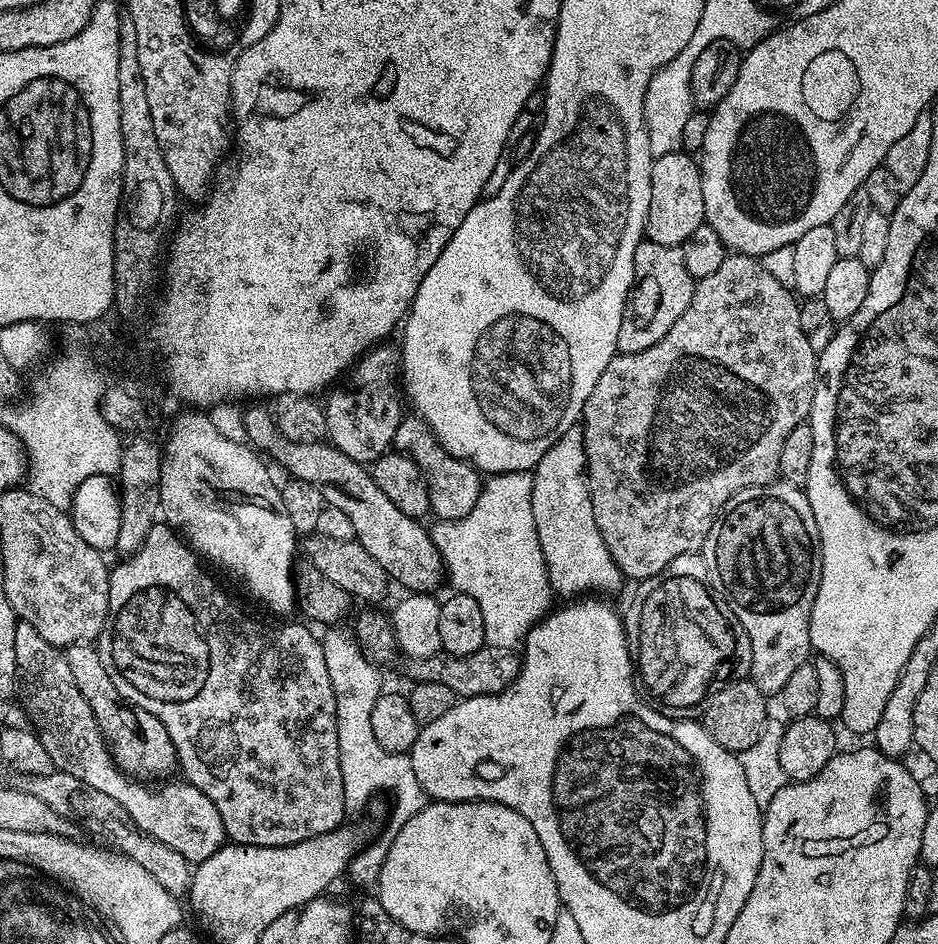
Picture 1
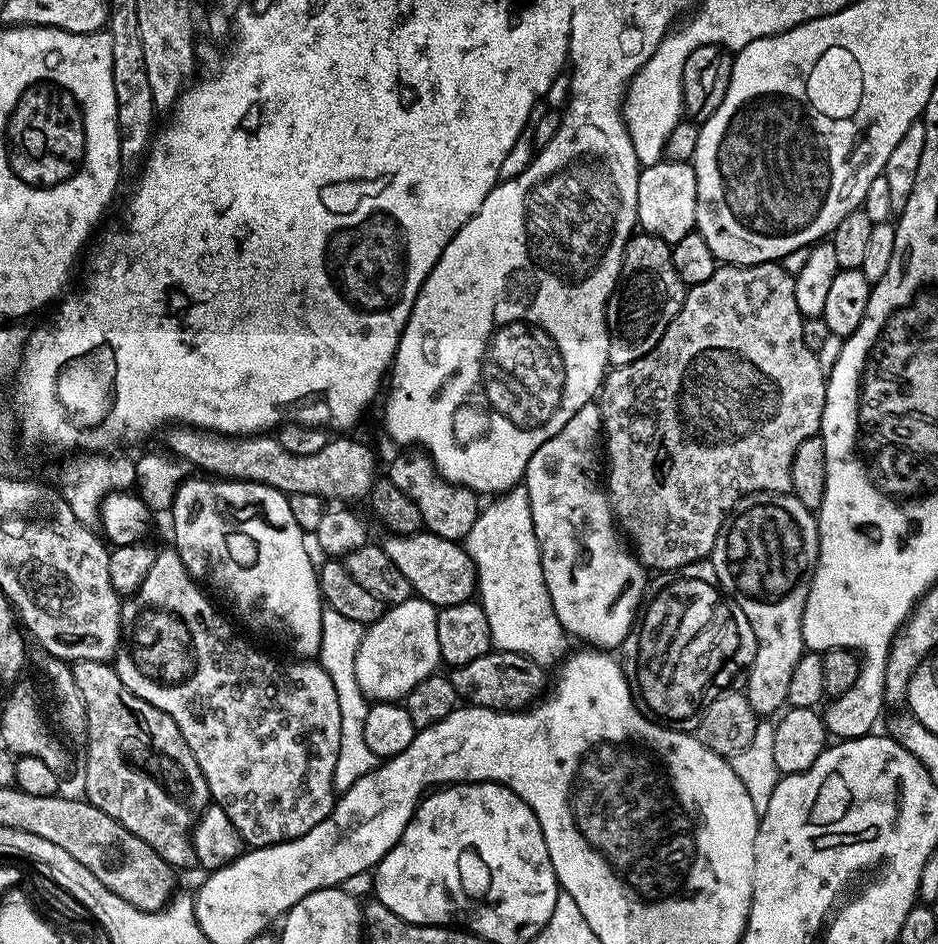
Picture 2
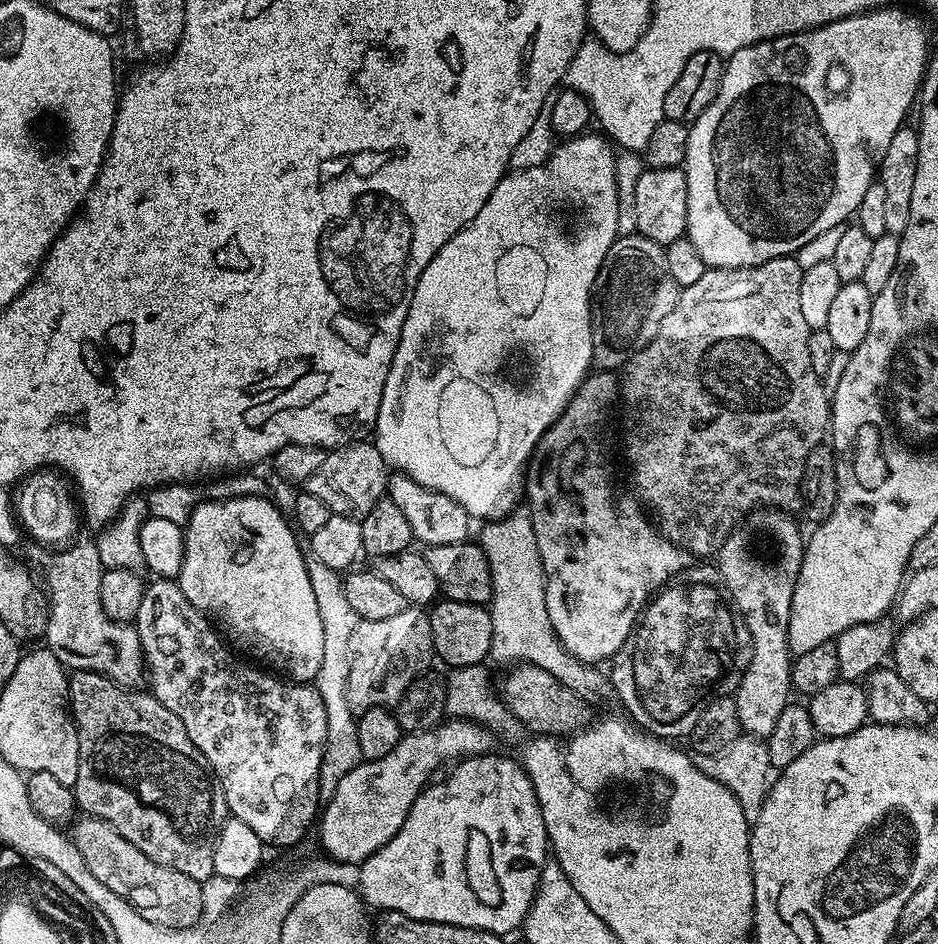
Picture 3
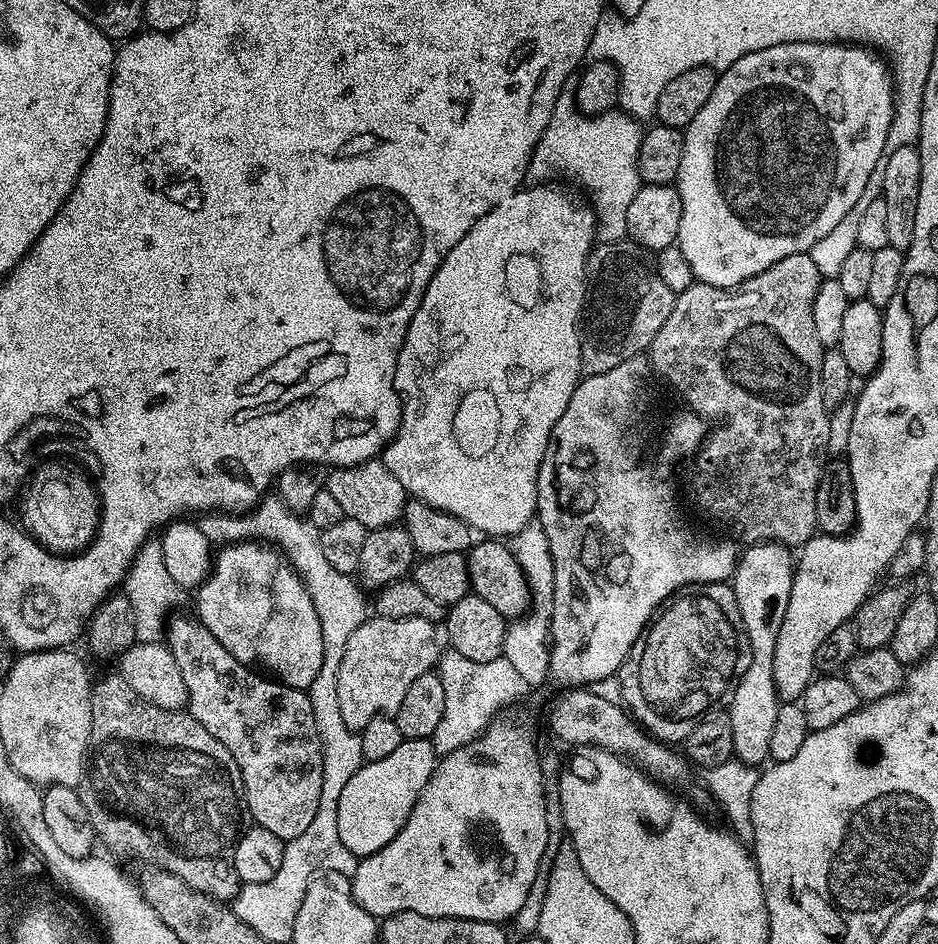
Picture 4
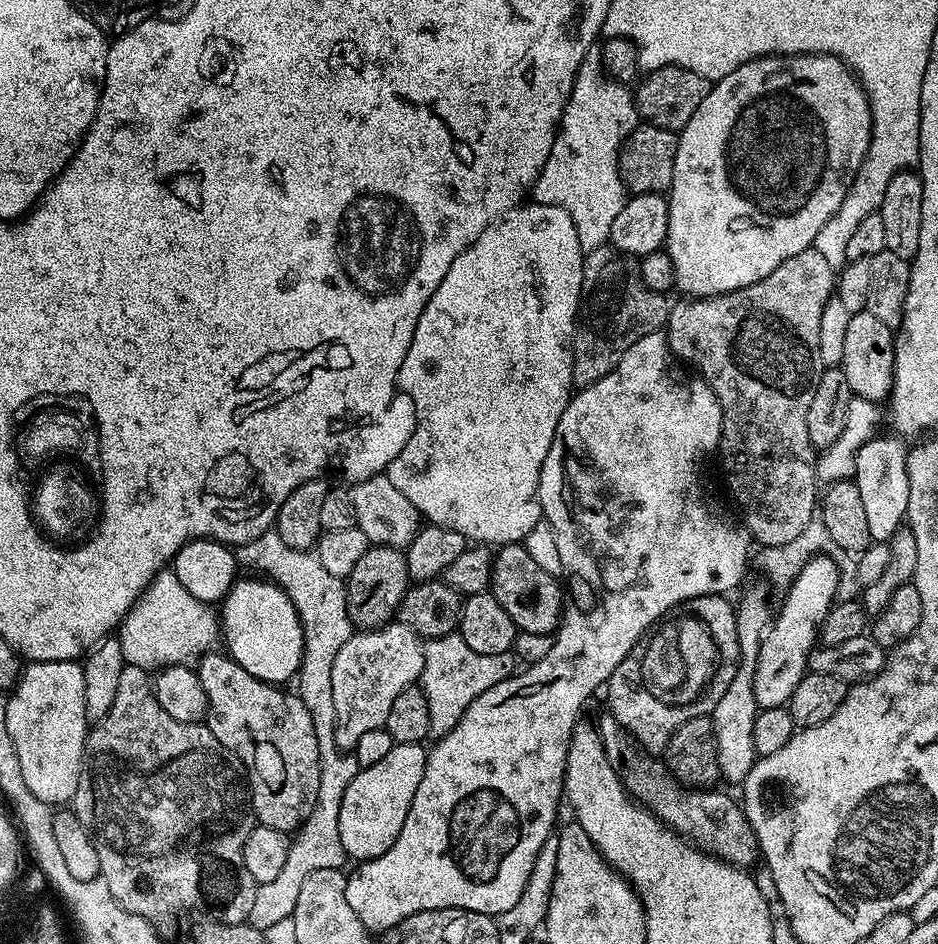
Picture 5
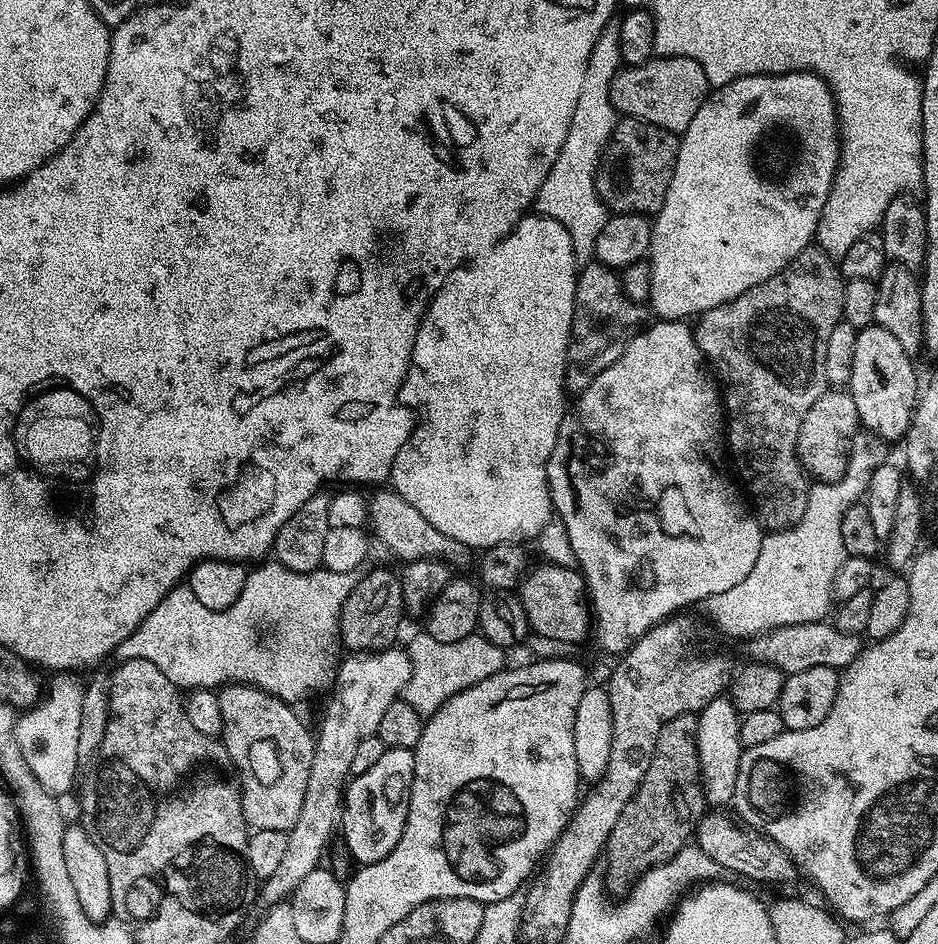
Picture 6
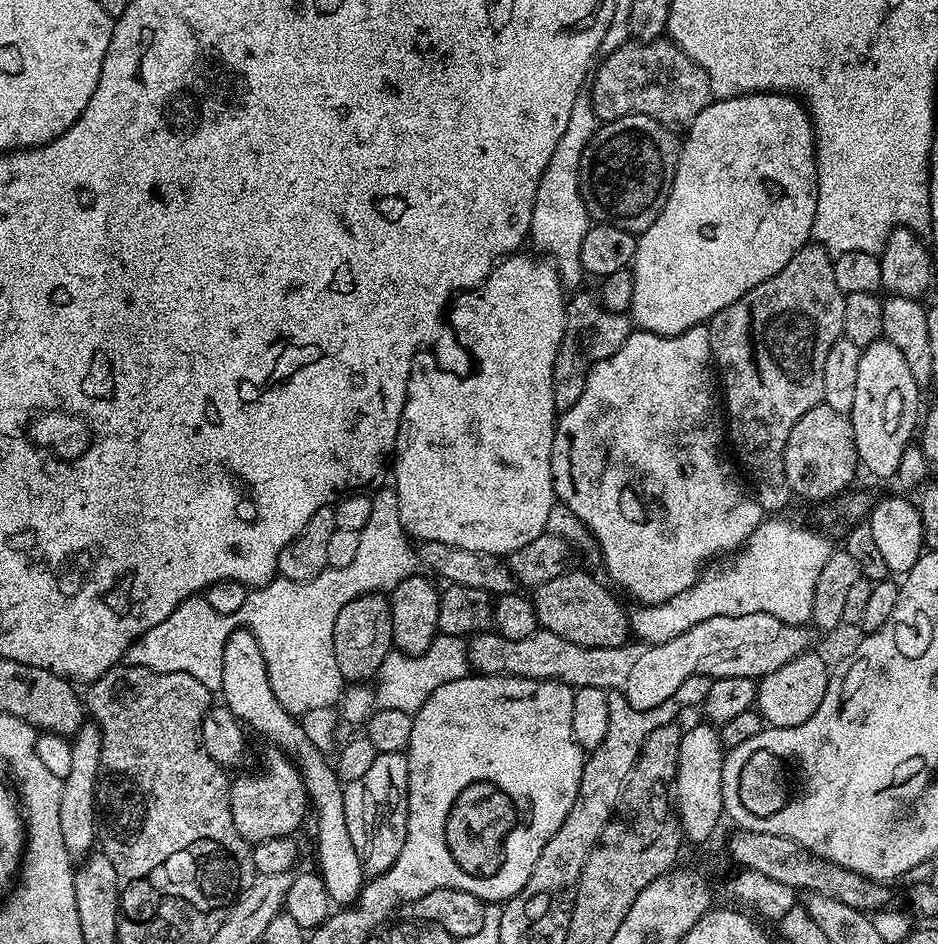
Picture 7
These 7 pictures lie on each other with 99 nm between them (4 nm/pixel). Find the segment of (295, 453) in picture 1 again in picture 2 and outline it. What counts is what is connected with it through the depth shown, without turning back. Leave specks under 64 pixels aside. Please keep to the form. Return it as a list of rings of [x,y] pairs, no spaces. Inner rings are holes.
[[[427,530],[385,537],[382,540],[384,553],[394,566],[398,566],[419,599],[430,602],[439,610],[455,604],[467,604],[477,595],[476,567],[463,543],[447,540]]]

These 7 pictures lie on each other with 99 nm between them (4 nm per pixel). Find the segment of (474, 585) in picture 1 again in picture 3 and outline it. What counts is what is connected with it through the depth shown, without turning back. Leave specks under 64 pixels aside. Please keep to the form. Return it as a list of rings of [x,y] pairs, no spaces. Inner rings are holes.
[[[517,510],[508,516],[502,517],[501,520],[493,520],[485,523],[484,528],[478,537],[478,543],[481,550],[486,554],[491,564],[492,570],[492,599],[490,601],[490,611],[492,613],[492,651],[491,659],[496,660],[512,660],[508,662],[523,662],[533,664],[542,670],[546,670],[546,674],[554,674],[554,678],[558,678],[558,682],[562,682],[562,686],[570,686],[570,690],[574,690],[580,696],[585,698],[593,698],[599,692],[608,692],[610,688],[610,680],[607,675],[604,676],[593,665],[586,664],[584,661],[574,658],[574,654],[570,654],[560,640],[556,637],[554,626],[550,624],[550,614],[546,610],[546,577],[544,567],[540,561],[540,551],[538,550],[538,542],[534,534],[534,526],[532,525],[531,515],[527,511]]]

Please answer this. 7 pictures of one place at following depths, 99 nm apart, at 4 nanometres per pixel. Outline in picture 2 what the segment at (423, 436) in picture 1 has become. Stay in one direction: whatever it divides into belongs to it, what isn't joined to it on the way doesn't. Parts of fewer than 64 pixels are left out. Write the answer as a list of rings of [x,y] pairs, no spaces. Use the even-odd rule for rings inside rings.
[[[408,446],[400,450],[393,458],[386,476],[394,482],[394,486],[398,486],[398,490],[402,490],[402,494],[406,494],[406,498],[410,498],[410,502],[414,502],[414,506],[418,506],[424,528],[434,535],[460,542],[468,535],[470,526],[474,526],[482,507],[481,497],[461,484],[449,482],[438,471],[427,452],[419,447]]]

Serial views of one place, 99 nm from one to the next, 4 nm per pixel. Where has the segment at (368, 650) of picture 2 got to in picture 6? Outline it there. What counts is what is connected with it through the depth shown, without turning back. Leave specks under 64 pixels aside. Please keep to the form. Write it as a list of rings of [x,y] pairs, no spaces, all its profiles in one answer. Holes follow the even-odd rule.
[[[393,646],[384,648],[380,652],[358,652],[345,655],[345,660],[339,661],[336,669],[336,678],[332,682],[330,695],[327,697],[328,709],[324,712],[324,717],[320,720],[320,732],[315,733],[314,739],[314,762],[310,766],[310,778],[306,778],[306,799],[302,802],[302,811],[298,814],[298,822],[288,829],[288,841],[286,842],[286,854],[282,858],[282,863],[278,865],[278,870],[270,874],[268,880],[263,881],[258,896],[265,900],[265,905],[271,906],[279,904],[285,898],[291,897],[292,892],[310,874],[310,870],[321,867],[324,851],[328,848],[328,843],[332,840],[332,831],[337,831],[342,820],[342,805],[344,803],[344,789],[346,781],[351,777],[350,762],[356,749],[361,745],[364,738],[375,736],[378,730],[378,722],[382,722],[382,717],[386,714],[386,709],[390,702],[394,702],[404,691],[404,687],[411,676],[411,658],[403,647]]]

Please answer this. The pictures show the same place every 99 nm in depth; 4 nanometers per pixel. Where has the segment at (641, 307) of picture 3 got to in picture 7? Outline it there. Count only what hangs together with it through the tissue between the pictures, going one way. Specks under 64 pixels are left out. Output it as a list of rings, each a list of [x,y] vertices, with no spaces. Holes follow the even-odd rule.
[[[585,290],[575,293],[576,296],[567,301],[566,330],[562,338],[562,346],[558,350],[558,358],[554,362],[554,406],[557,413],[570,410],[578,398],[582,398],[582,390],[586,390],[586,378],[594,364],[610,358],[622,342],[634,330],[634,324],[625,313],[611,312],[604,308],[599,295],[592,296]]]

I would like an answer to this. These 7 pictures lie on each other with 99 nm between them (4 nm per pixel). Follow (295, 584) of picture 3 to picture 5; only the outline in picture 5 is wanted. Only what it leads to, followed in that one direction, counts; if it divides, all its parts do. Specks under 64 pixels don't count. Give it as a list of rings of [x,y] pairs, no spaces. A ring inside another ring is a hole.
[[[237,579],[219,605],[222,644],[227,655],[231,656],[234,662],[238,662],[238,666],[242,666],[242,670],[246,670],[246,674],[254,674],[254,678],[267,684],[284,686],[287,685],[288,679],[289,683],[300,671],[300,663],[304,657],[304,630],[302,622],[298,618],[298,610],[294,610],[292,599],[279,586],[273,584],[271,579],[259,579]]]

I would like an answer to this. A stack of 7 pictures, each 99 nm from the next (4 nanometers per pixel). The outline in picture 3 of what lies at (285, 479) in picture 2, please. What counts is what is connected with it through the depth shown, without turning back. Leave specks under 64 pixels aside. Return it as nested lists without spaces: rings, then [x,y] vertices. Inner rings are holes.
[[[357,442],[329,451],[322,466],[318,466],[318,470],[306,481],[306,488],[317,498],[322,498],[333,514],[363,518],[376,508],[380,500],[385,499],[389,475],[388,463],[376,449],[375,443]]]

